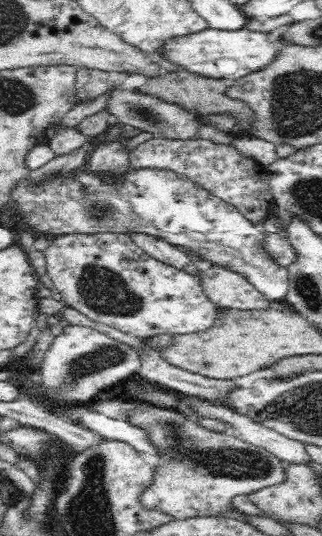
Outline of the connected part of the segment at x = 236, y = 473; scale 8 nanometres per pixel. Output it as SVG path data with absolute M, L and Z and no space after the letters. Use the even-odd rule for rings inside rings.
M127 397L98 400L90 406L104 416L127 420L144 430L154 444L160 465L155 469L152 483L141 493L140 502L146 510L161 510L174 520L224 517L236 510L232 505L236 495L251 494L286 479L285 468L289 464L273 453L240 441L231 433L206 429L174 409Z

